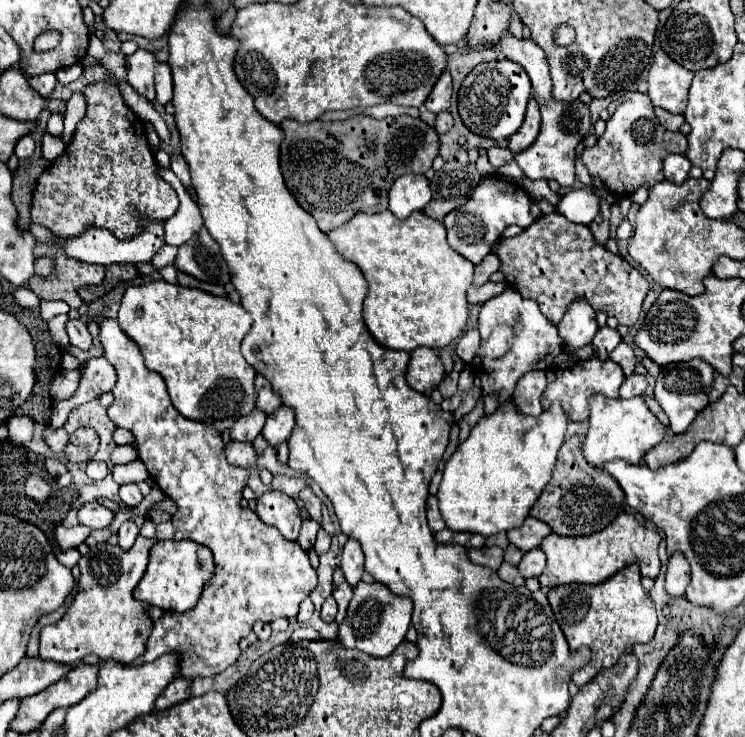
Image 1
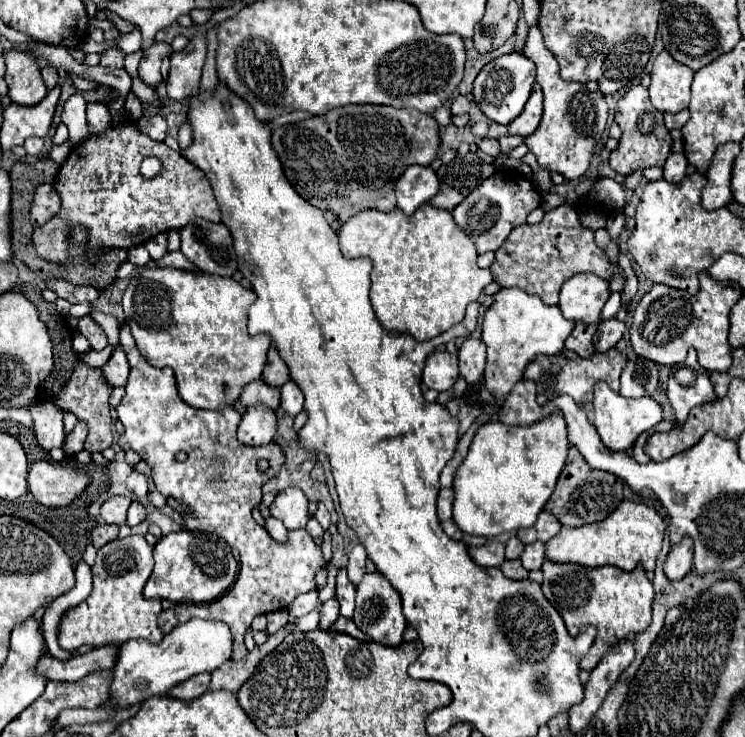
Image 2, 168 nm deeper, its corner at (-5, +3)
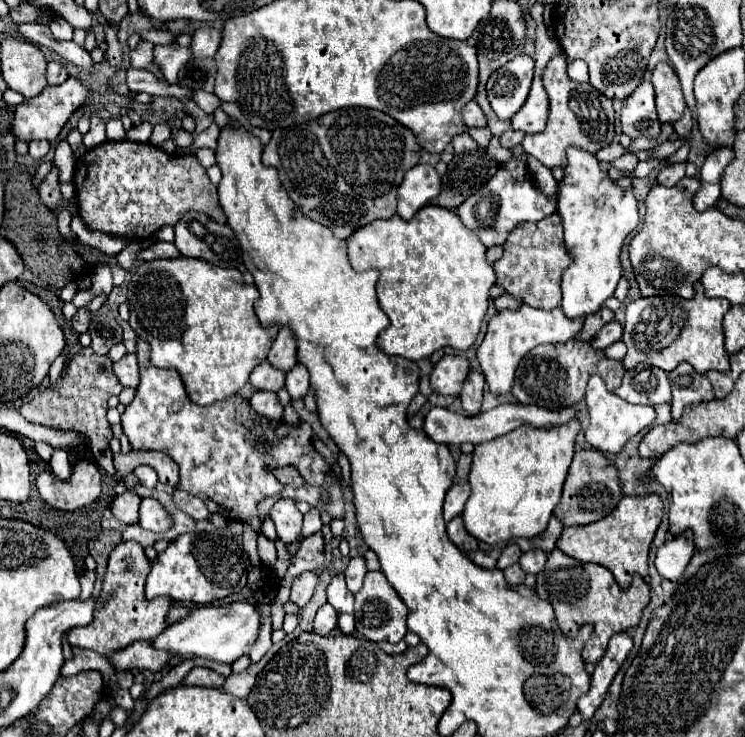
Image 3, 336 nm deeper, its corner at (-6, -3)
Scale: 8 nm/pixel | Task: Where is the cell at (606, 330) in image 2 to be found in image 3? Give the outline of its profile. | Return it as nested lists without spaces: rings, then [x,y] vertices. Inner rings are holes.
[[[613,319],[613,321],[609,321],[603,329],[597,331],[597,335],[591,339],[591,347],[595,347],[595,349],[605,349],[605,347],[609,347],[611,343],[619,341],[621,335],[623,335],[621,323]]]

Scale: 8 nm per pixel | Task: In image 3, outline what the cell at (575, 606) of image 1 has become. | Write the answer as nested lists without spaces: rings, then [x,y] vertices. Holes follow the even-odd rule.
[[[559,549],[549,553],[545,569],[541,573],[537,573],[535,589],[537,589],[539,597],[547,599],[553,605],[559,627],[568,637],[576,636],[581,625],[593,623],[595,629],[591,633],[591,639],[583,647],[583,659],[587,663],[589,661],[597,663],[603,657],[611,635],[627,631],[639,623],[641,611],[645,609],[645,605],[649,603],[649,597],[651,597],[649,587],[641,575],[635,575],[629,589],[621,589],[615,583],[609,569],[605,569],[601,565],[593,565],[593,563],[575,561],[573,557],[565,555]]]

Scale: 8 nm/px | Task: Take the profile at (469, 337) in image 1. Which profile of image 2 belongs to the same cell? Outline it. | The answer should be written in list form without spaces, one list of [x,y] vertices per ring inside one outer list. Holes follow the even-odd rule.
[[[466,337],[458,351],[460,359],[460,375],[470,383],[478,383],[482,373],[484,373],[484,363],[486,363],[486,345],[482,339]]]

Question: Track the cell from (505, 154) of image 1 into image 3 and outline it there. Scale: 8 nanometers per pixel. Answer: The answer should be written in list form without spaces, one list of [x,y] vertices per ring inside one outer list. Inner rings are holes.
[[[509,129],[509,131],[505,131],[505,133],[501,135],[501,145],[507,147],[507,149],[513,149],[515,145],[519,145],[519,143],[523,141],[523,137],[525,137],[523,131],[513,131],[513,129]]]

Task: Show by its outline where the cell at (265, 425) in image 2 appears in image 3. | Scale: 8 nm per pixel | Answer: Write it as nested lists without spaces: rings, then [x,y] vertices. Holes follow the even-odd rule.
[[[255,391],[249,401],[251,401],[251,407],[259,415],[265,415],[265,417],[277,419],[277,421],[283,417],[283,405],[279,403],[277,393],[273,393],[273,391]]]

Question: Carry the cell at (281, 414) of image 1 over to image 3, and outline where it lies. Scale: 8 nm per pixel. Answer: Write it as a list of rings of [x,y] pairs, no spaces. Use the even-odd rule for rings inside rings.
[[[295,363],[295,367],[287,373],[287,383],[285,383],[291,399],[303,399],[307,395],[307,389],[309,389],[309,371],[301,365],[301,363]]]

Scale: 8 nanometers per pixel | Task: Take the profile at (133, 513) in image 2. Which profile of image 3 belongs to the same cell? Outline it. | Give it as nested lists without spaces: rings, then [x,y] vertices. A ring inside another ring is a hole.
[[[147,497],[141,501],[139,525],[149,531],[167,531],[173,527],[173,517],[167,513],[167,509],[157,499]]]

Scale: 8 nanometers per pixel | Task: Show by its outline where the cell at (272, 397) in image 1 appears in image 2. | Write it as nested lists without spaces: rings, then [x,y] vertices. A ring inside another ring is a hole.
[[[274,347],[268,351],[268,359],[266,359],[266,367],[264,367],[262,379],[266,379],[266,383],[270,387],[274,387],[274,389],[282,389],[282,385],[290,379],[288,367],[280,359],[280,355],[278,355],[278,351]]]

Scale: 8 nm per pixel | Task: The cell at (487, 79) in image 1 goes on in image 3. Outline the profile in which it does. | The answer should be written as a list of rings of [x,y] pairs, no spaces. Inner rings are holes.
[[[517,55],[513,61],[497,69],[487,81],[487,97],[493,111],[501,119],[511,119],[529,95],[533,81],[533,59]]]

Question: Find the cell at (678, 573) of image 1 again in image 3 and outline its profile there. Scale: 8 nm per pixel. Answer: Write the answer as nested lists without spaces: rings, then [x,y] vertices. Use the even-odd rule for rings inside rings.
[[[685,531],[679,537],[671,537],[667,539],[659,549],[657,549],[657,557],[655,557],[655,567],[659,571],[661,577],[669,579],[669,581],[677,581],[691,555],[695,553],[695,543],[693,543],[693,533]]]

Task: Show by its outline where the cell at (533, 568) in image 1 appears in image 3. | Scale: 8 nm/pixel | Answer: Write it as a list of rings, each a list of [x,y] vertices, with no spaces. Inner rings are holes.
[[[531,549],[531,551],[527,551],[527,553],[521,555],[519,565],[523,567],[525,573],[539,573],[545,567],[545,561],[547,561],[547,553],[545,551]]]

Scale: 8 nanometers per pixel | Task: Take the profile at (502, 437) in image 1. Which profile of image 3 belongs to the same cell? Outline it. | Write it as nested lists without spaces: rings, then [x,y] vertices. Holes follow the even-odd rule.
[[[579,419],[553,429],[527,425],[475,445],[469,475],[473,491],[463,509],[465,529],[475,539],[489,545],[509,541],[513,537],[535,537],[543,533],[561,499],[579,429]]]

